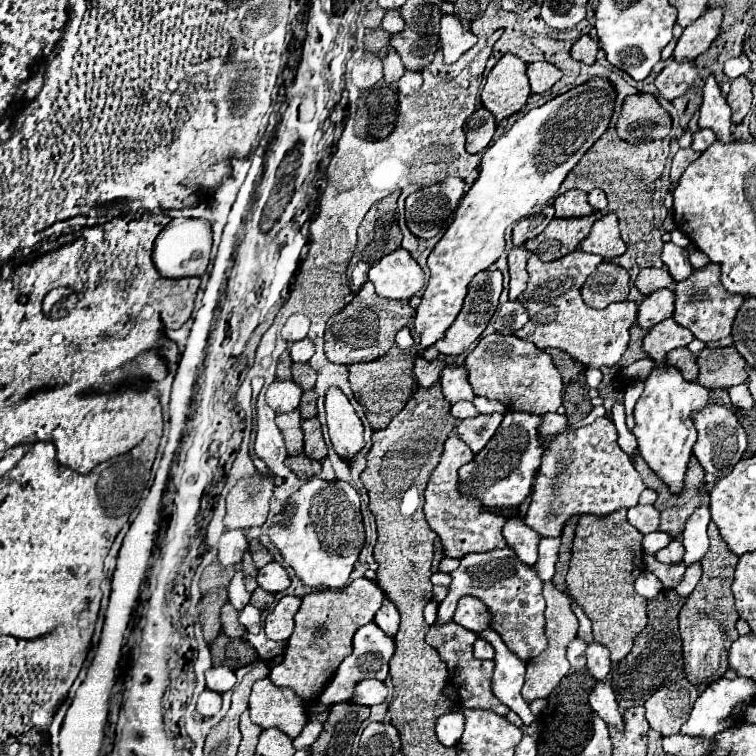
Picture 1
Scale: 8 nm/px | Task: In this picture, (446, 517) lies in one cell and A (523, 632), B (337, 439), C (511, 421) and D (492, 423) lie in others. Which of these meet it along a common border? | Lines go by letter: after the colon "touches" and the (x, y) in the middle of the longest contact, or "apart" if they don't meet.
A: touches (483, 551)
B: apart
C: touches (478, 500)
D: touches (464, 442)

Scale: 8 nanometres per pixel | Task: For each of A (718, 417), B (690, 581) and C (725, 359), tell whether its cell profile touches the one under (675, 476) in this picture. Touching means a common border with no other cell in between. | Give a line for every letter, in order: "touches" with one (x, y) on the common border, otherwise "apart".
A: touches (694, 426)
B: apart
C: touches (701, 385)

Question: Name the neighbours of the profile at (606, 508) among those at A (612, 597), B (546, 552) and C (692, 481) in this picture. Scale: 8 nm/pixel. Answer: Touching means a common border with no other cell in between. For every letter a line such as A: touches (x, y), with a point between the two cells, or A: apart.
A: touches (605, 515)
B: touches (550, 537)
C: touches (639, 474)

